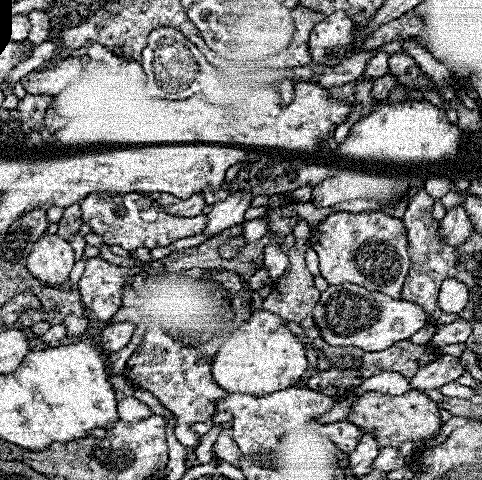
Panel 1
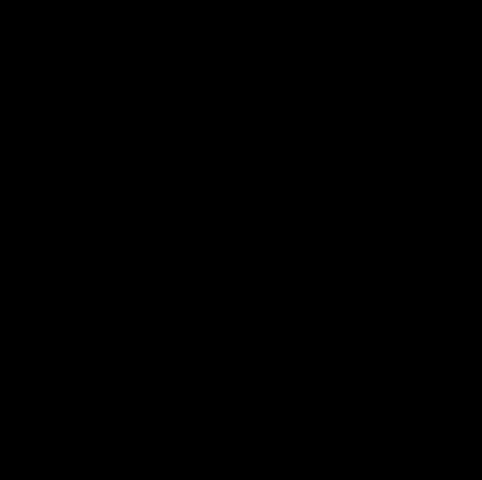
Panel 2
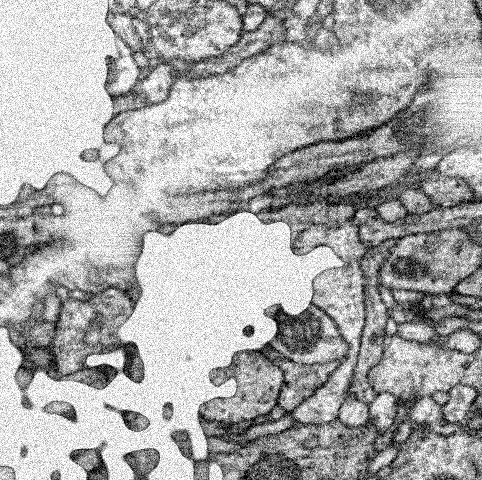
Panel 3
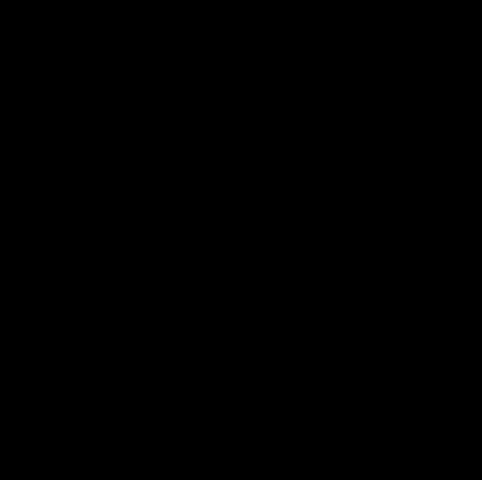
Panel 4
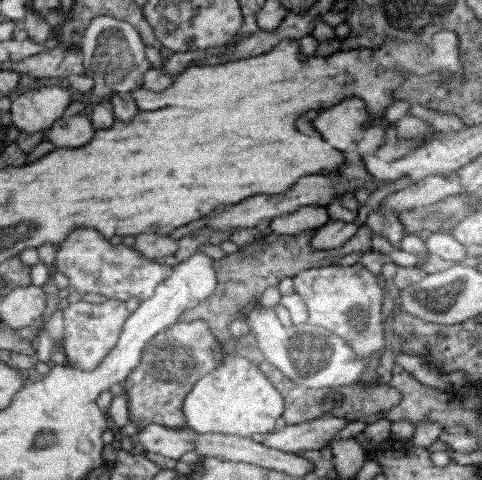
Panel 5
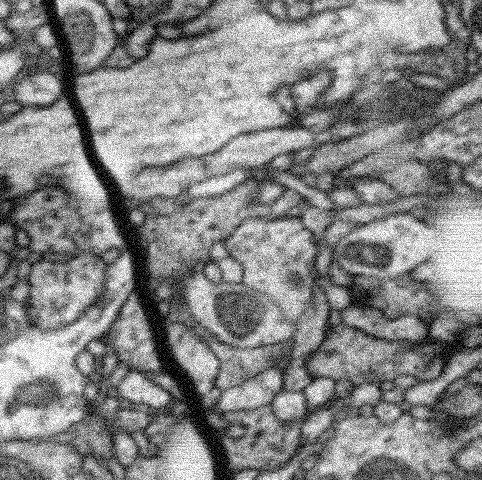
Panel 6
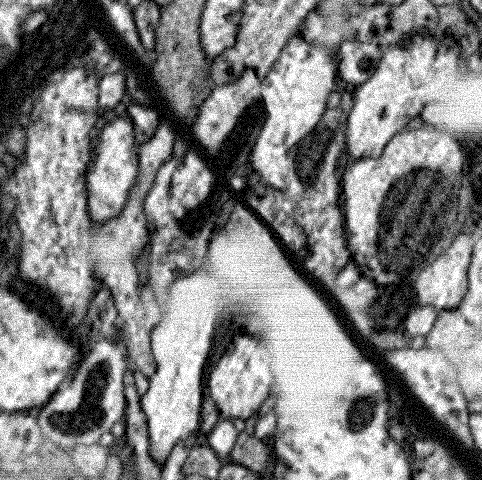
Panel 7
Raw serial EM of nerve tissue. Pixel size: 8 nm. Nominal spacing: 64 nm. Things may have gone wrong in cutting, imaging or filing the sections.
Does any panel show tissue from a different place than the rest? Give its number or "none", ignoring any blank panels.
7

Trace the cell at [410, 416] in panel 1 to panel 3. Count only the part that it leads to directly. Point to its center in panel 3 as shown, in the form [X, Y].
[445, 478]

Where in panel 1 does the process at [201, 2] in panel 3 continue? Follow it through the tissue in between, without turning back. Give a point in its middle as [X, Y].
[237, 19]

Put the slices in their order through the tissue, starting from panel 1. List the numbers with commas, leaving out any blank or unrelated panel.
1, 5, 6, 3

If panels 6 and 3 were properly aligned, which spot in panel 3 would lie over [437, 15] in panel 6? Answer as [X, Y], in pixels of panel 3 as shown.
[472, 29]

